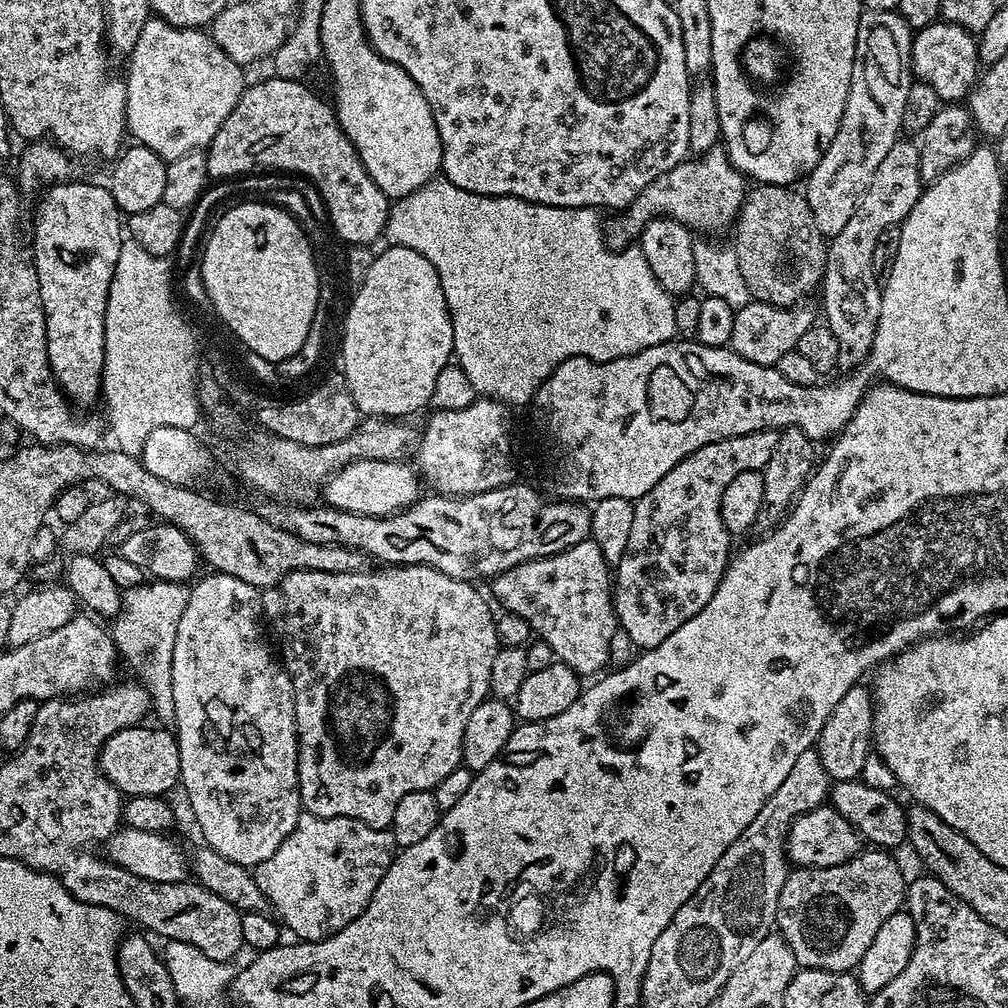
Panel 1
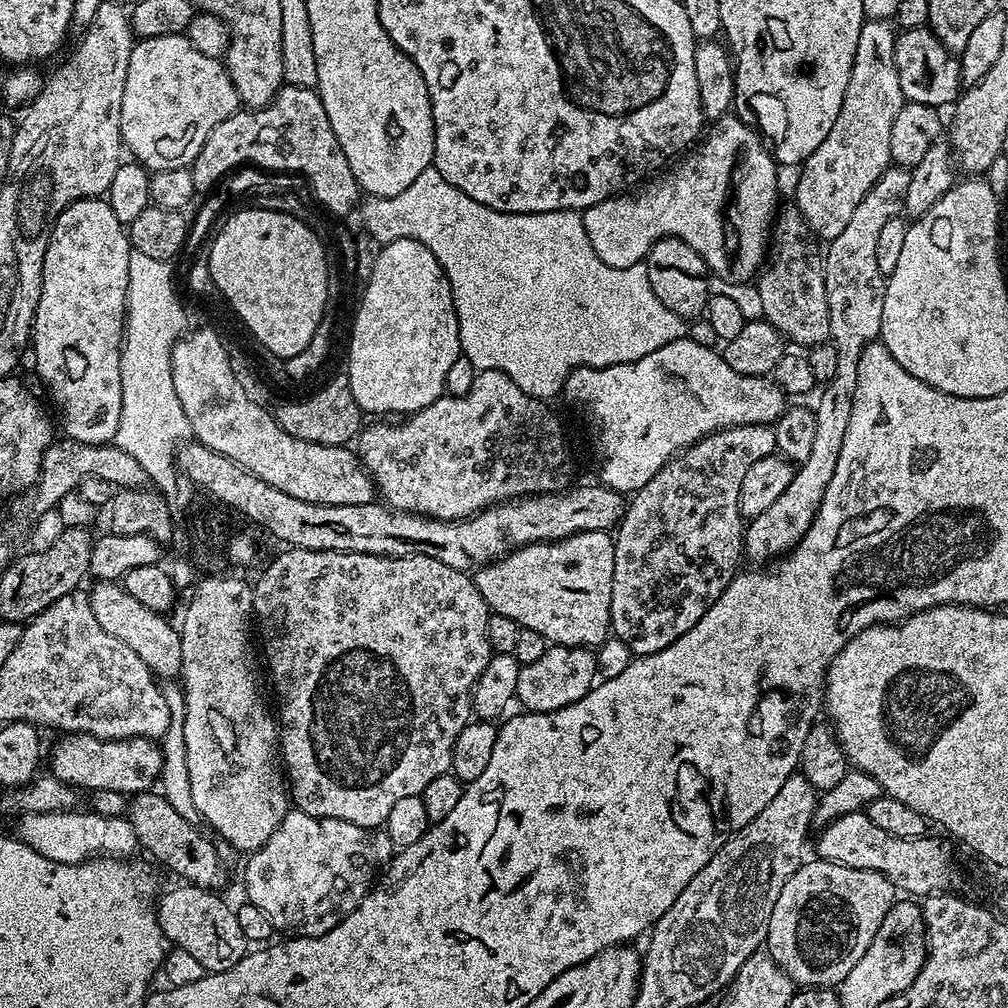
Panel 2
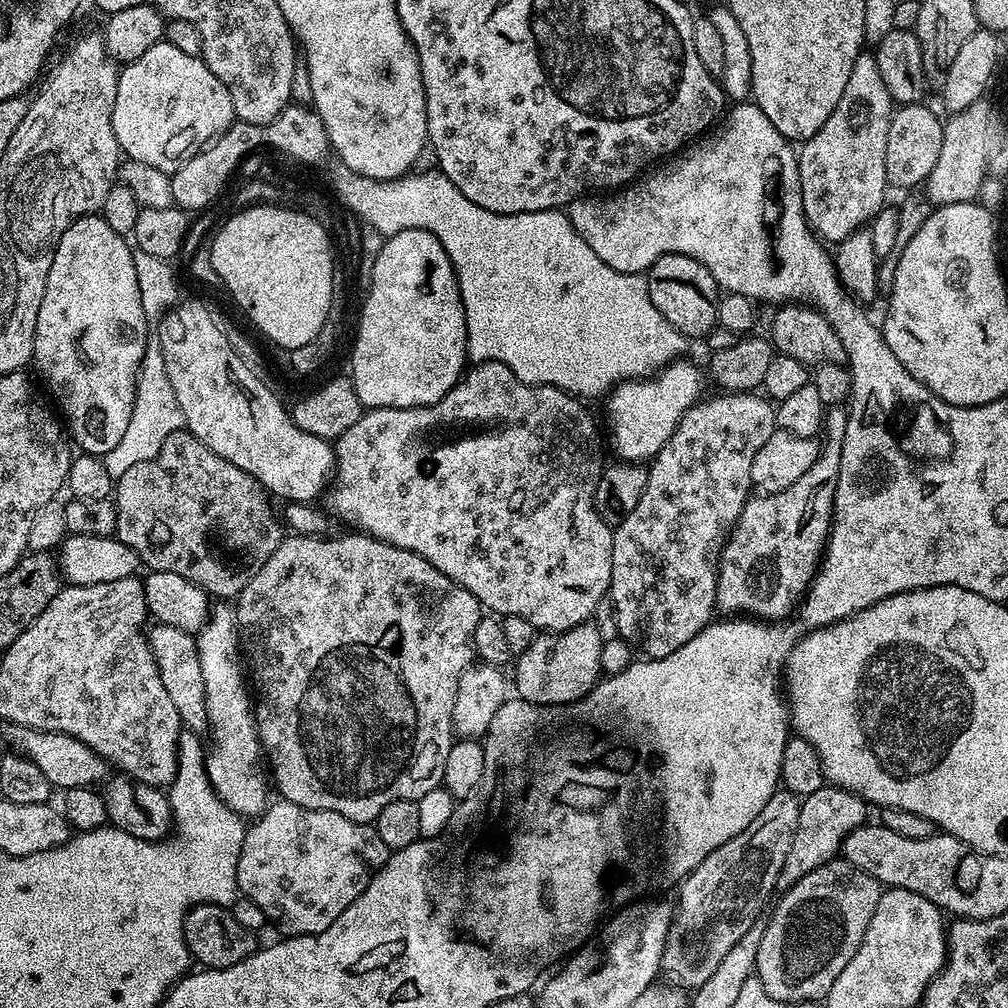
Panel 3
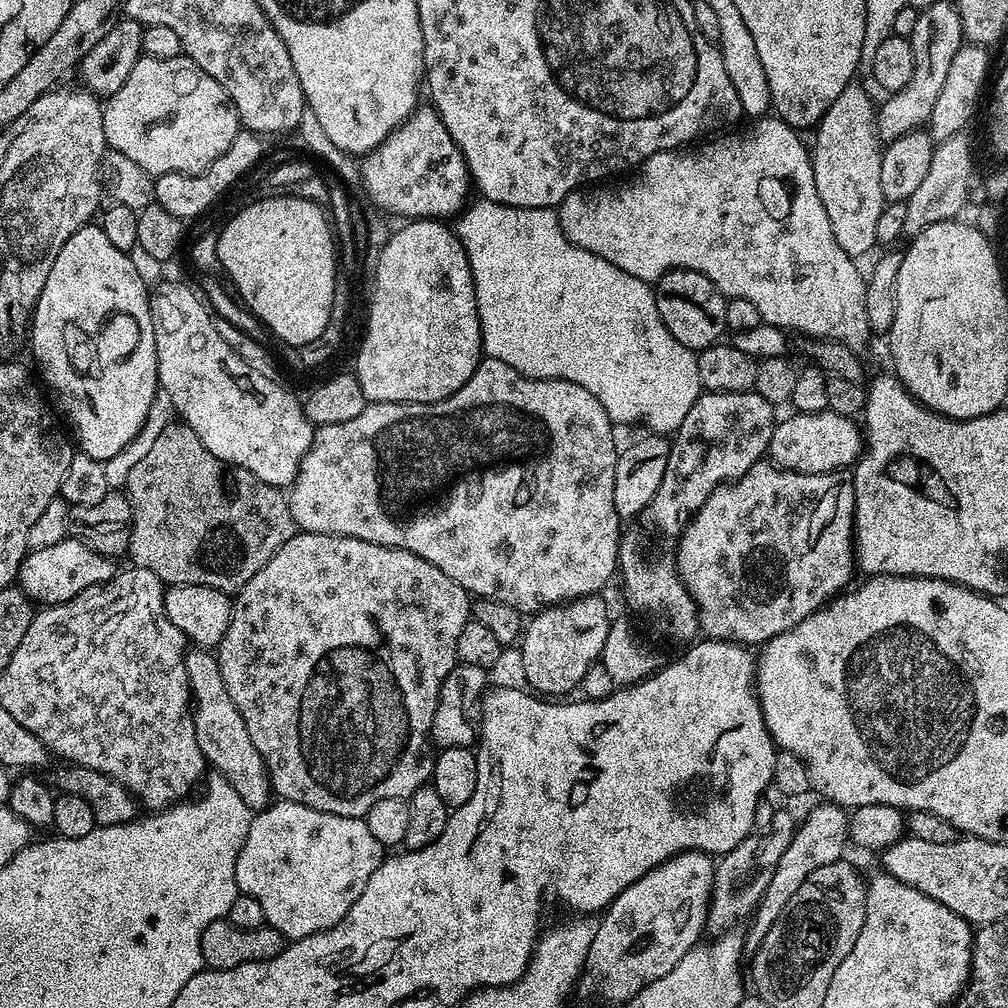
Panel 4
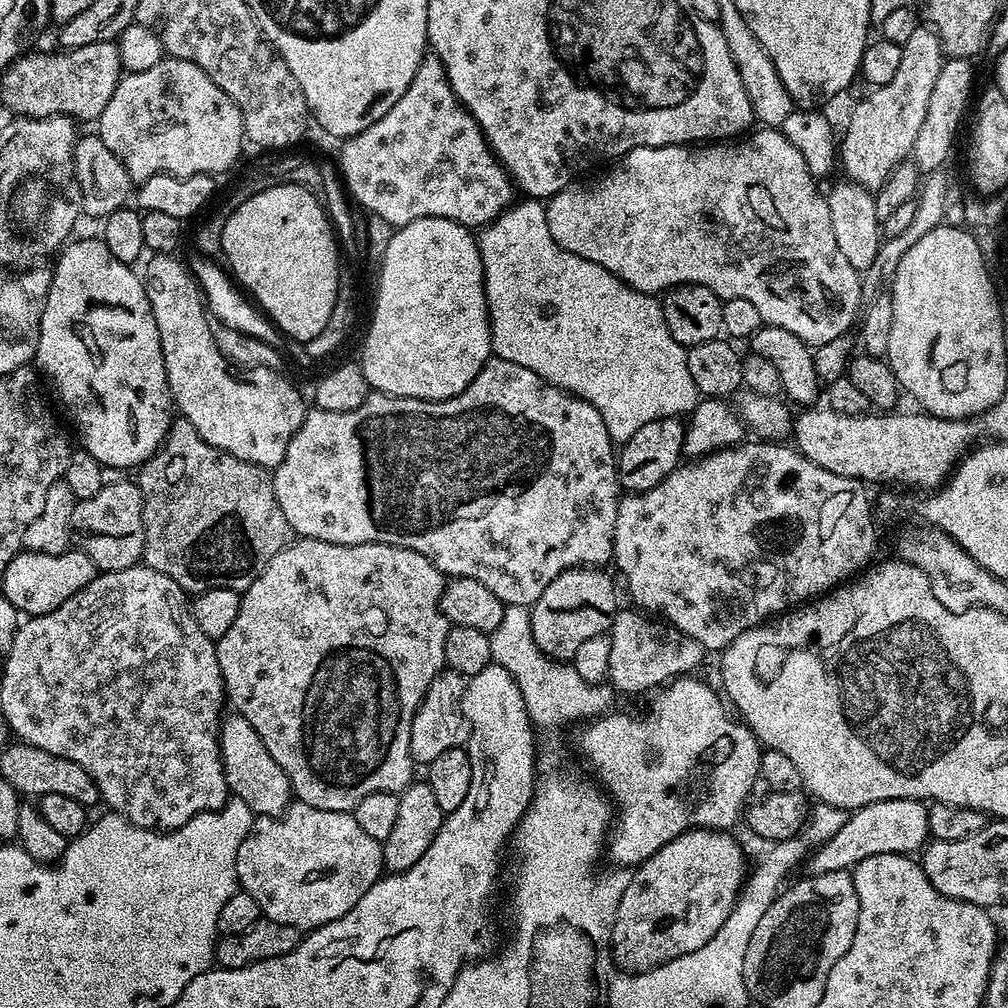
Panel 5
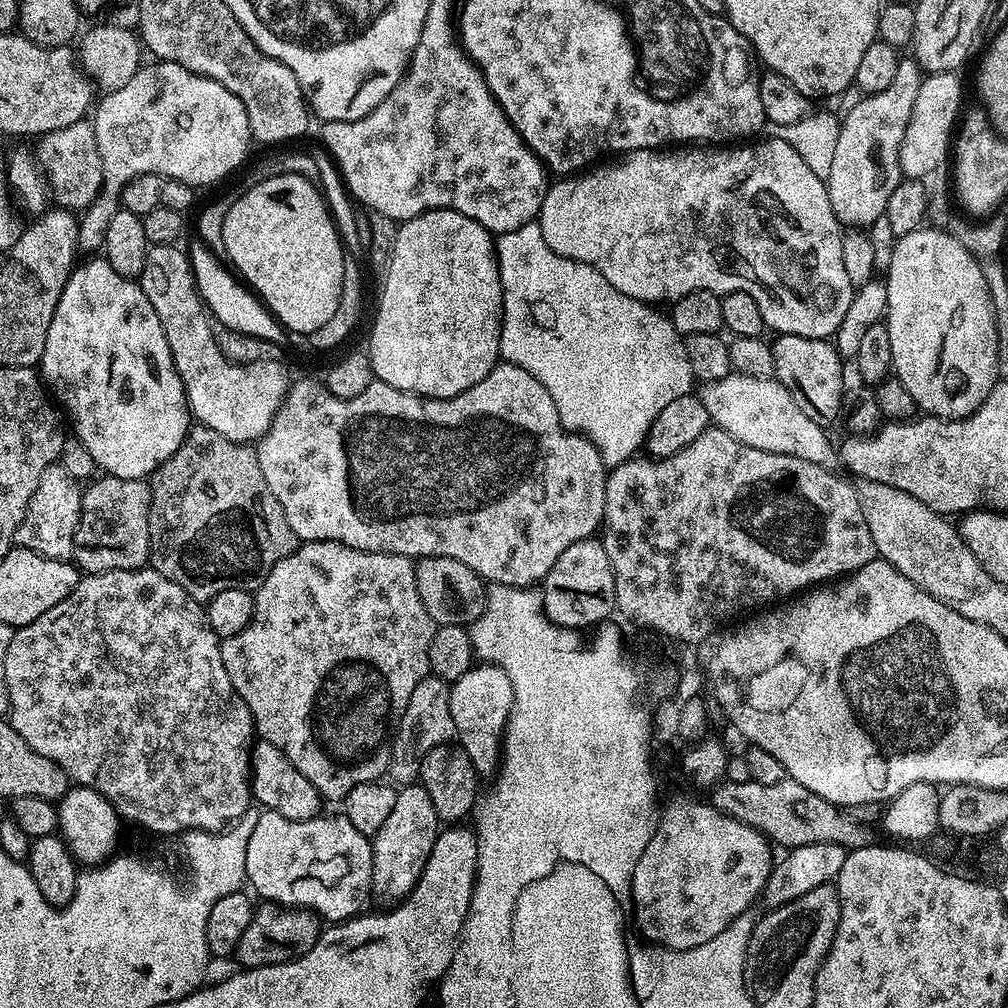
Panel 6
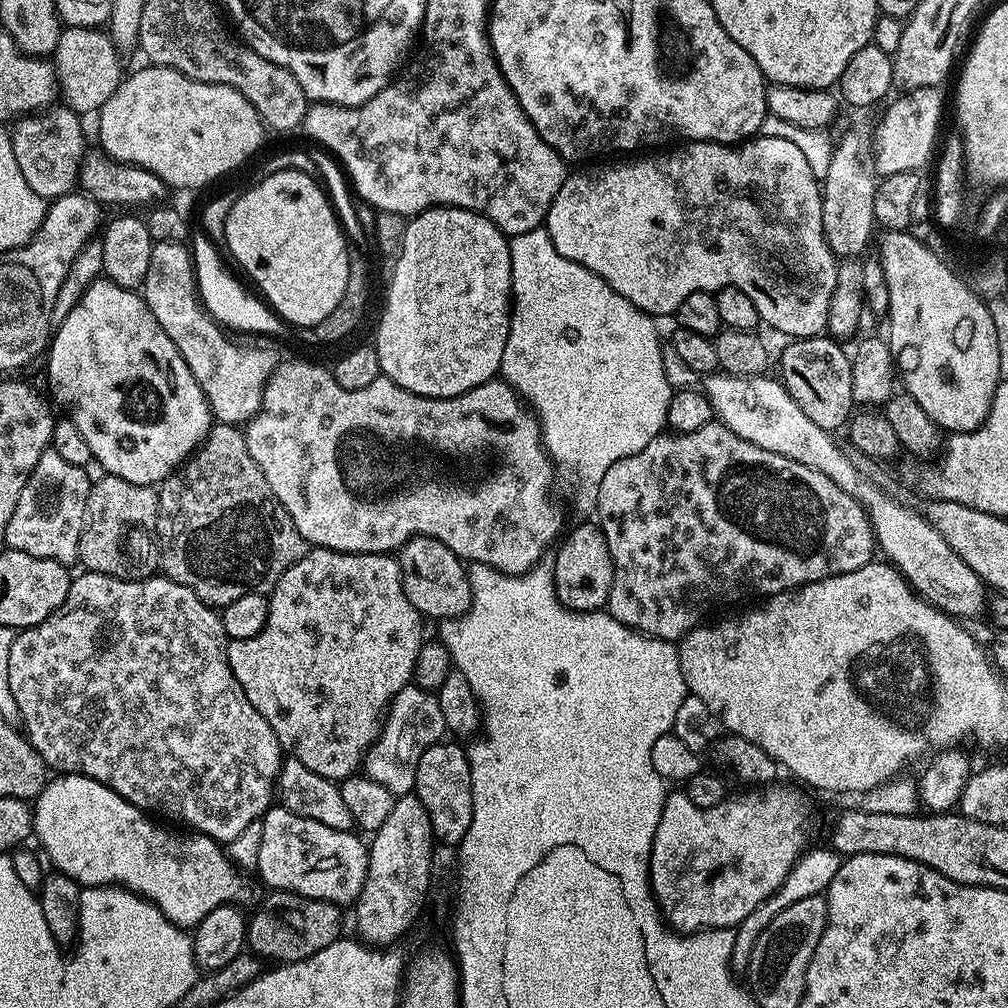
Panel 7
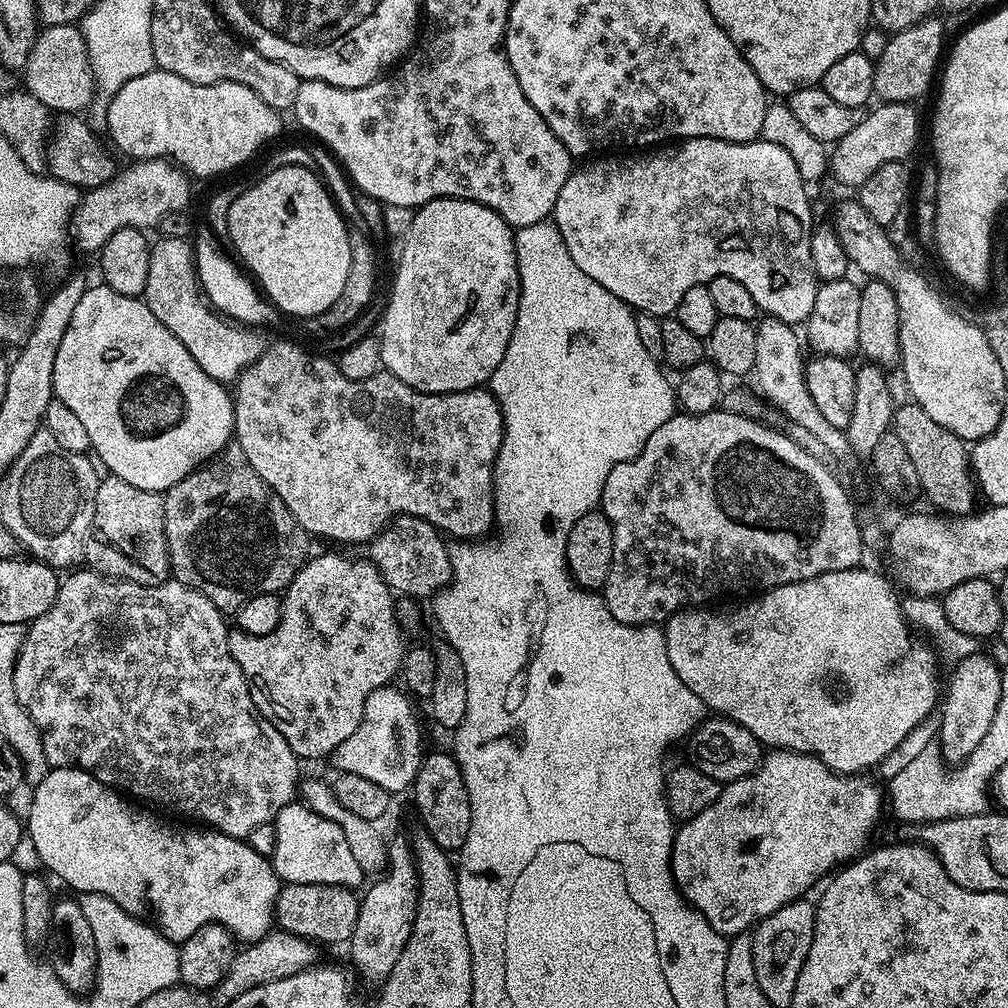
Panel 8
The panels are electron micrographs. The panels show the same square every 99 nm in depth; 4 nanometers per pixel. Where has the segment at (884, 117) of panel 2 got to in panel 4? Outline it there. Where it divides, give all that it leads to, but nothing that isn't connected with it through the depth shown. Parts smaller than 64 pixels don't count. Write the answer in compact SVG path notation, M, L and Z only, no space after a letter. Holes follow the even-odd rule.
M859 82L848 84L816 125L816 145L810 148L814 186L822 206L826 206L830 230L838 246L853 258L861 258L877 247L878 218L886 203L880 177L882 141L876 130L877 111L877 105L872 105L867 90Z

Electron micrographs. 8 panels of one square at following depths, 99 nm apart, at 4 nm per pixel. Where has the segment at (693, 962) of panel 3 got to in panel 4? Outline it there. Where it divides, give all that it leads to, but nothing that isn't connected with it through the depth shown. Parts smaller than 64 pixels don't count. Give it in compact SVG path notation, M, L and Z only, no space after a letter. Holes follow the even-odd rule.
M776 812L769 822L768 828L753 831L745 840L738 842L738 846L734 846L734 850L723 853L715 861L714 871L712 874L712 900L708 903L708 922L707 931L712 934L727 932L737 927L736 920L740 920L744 915L747 917L749 913L759 904L762 894L766 890L766 886L770 886L770 878L774 874L774 866L778 866L778 858L782 858L782 850L786 850L786 846L790 846L790 838L796 833L797 821L792 820L792 816L788 812Z

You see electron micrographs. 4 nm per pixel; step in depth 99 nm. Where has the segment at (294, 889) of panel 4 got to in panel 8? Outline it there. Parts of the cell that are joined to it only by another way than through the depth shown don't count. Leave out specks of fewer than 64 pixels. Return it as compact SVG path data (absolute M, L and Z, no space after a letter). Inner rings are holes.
M293 802L282 806L274 823L276 841L270 859L284 884L329 884L356 890L365 883L365 872L353 857L346 834L334 822L314 814L303 802Z

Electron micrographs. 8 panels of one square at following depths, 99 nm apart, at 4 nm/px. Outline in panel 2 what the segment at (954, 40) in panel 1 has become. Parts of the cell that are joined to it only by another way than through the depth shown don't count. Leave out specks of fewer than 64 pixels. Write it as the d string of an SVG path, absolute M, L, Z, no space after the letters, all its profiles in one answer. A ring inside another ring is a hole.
M906 28L897 35L894 66L898 70L898 82L902 85L902 94L907 103L925 104L940 110L943 104L952 106L959 100L962 91L960 61L948 51L931 28Z

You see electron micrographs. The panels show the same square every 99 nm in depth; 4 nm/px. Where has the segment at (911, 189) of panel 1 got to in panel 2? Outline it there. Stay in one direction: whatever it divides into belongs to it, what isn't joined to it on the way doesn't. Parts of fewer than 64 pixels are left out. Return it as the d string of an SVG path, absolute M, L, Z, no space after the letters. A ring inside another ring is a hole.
M891 165L883 172L878 182L871 187L866 197L854 210L853 217L840 234L829 241L824 252L824 277L826 278L827 306L830 310L829 339L838 350L837 369L834 377L824 385L817 404L814 404L818 434L814 434L814 450L793 471L786 494L772 503L766 514L758 514L747 521L744 530L743 555L752 560L772 562L795 548L814 522L822 494L834 478L834 466L838 466L838 454L842 454L842 438L850 427L850 415L854 404L854 390L858 382L858 358L869 343L880 334L882 306L885 305L886 278L875 261L875 243L878 233L891 217L903 213L909 171L899 165Z

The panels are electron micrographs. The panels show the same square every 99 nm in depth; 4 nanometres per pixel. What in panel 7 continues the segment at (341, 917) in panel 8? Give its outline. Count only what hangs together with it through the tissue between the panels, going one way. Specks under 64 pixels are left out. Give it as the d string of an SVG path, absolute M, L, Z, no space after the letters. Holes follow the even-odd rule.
M272 890L267 894L269 896L257 906L256 913L251 913L248 922L246 944L255 955L265 961L276 960L272 962L305 960L341 939L341 905L325 900L311 900L293 892Z

